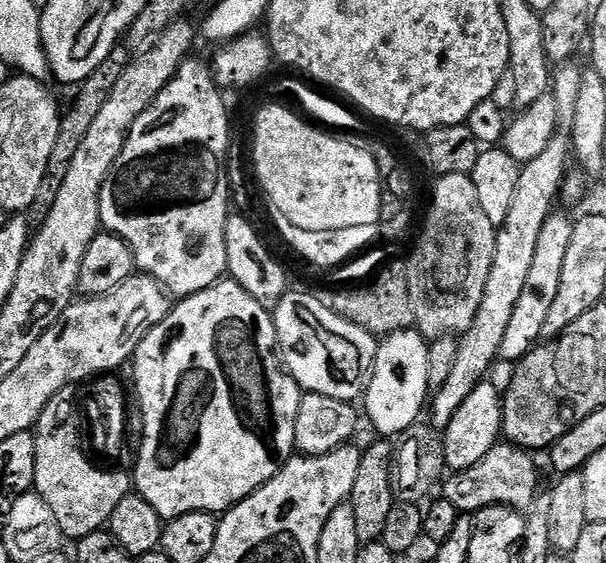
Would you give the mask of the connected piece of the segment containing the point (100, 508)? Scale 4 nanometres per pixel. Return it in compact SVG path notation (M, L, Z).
M60 390L55 397L43 408L35 427L35 493L41 497L55 512L55 520L59 520L59 528L66 539L76 540L87 536L91 532L102 529L108 523L111 512L123 496L127 496L135 486L135 483L128 473L109 474L108 469L98 468L86 458L81 450L80 437L69 438L69 390Z

